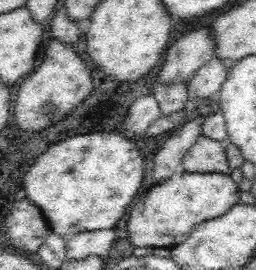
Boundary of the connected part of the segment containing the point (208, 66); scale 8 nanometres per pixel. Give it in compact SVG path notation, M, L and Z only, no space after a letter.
M212 58L202 66L194 77L188 81L190 99L210 98L218 94L229 72L227 62Z

